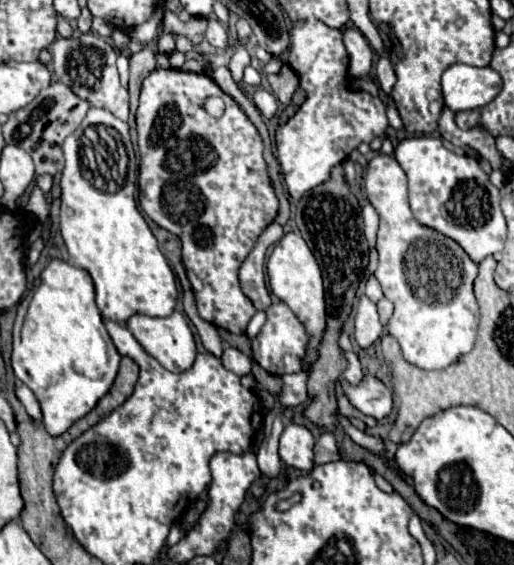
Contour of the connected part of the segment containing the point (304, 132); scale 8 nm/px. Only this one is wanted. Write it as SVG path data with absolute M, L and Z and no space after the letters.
M322 21L292 23L288 65L300 77L306 101L286 125L276 129L276 157L282 165L290 197L300 199L306 191L328 181L332 167L346 161L360 143L382 137L388 129L388 119L386 105L380 97L348 89L348 53L342 31L332 29Z

